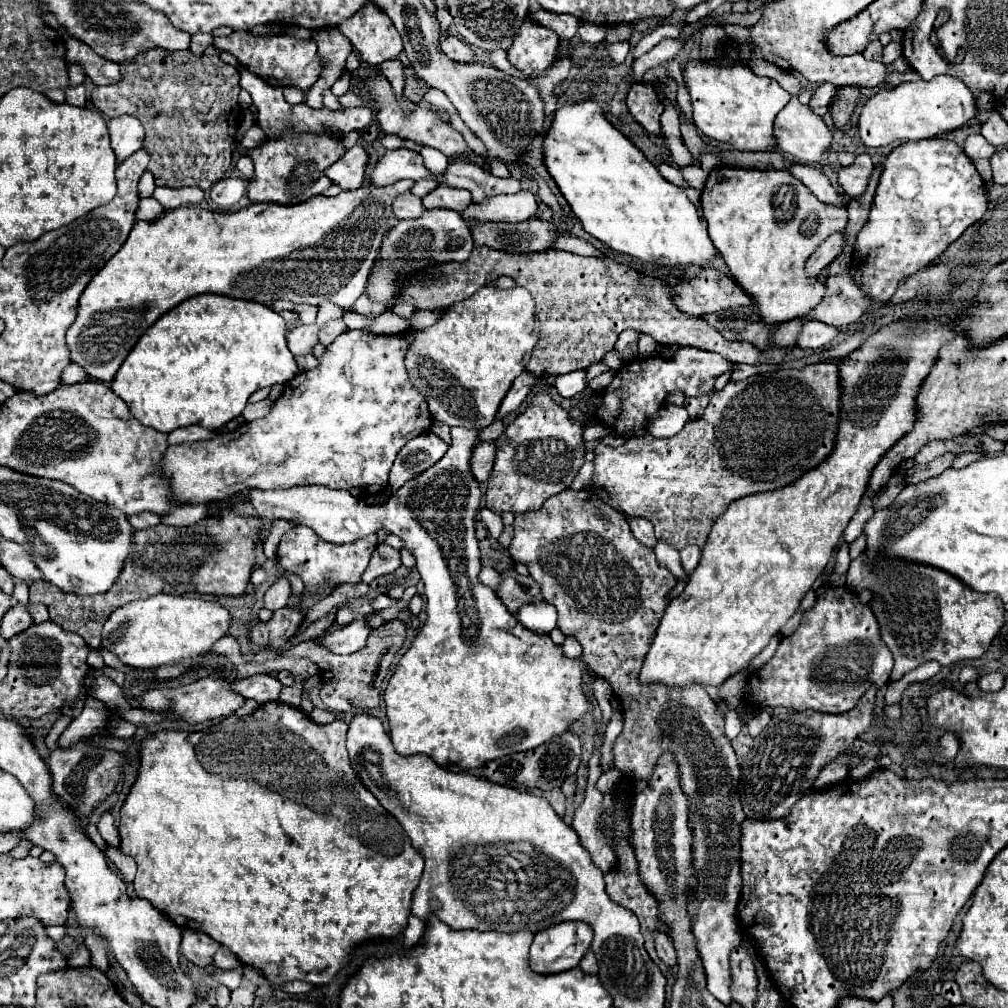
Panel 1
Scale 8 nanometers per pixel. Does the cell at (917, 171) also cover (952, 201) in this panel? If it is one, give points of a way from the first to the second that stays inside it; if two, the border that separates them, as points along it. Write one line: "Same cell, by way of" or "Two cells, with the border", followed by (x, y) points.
Same cell, by way of (928, 188)

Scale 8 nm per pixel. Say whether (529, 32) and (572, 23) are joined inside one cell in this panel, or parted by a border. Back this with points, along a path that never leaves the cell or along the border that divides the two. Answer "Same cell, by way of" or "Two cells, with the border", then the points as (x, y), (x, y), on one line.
Two cells, with the border (526, 19), (537, 23), (539, 26), (551, 29), (561, 40)

